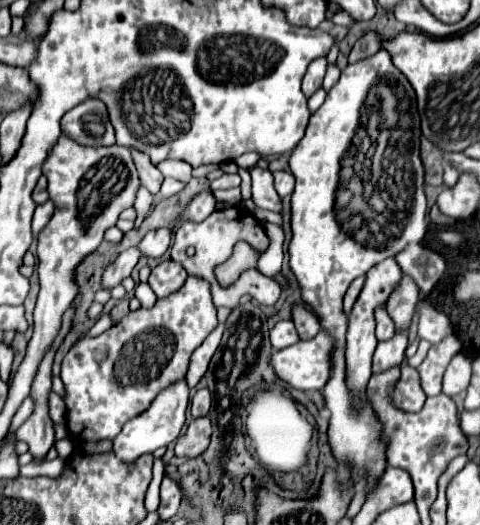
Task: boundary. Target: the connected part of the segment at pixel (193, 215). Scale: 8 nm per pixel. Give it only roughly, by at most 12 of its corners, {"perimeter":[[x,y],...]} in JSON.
{"perimeter":[[211,191],[199,193],[187,207],[187,219],[201,223],[215,211]]}

